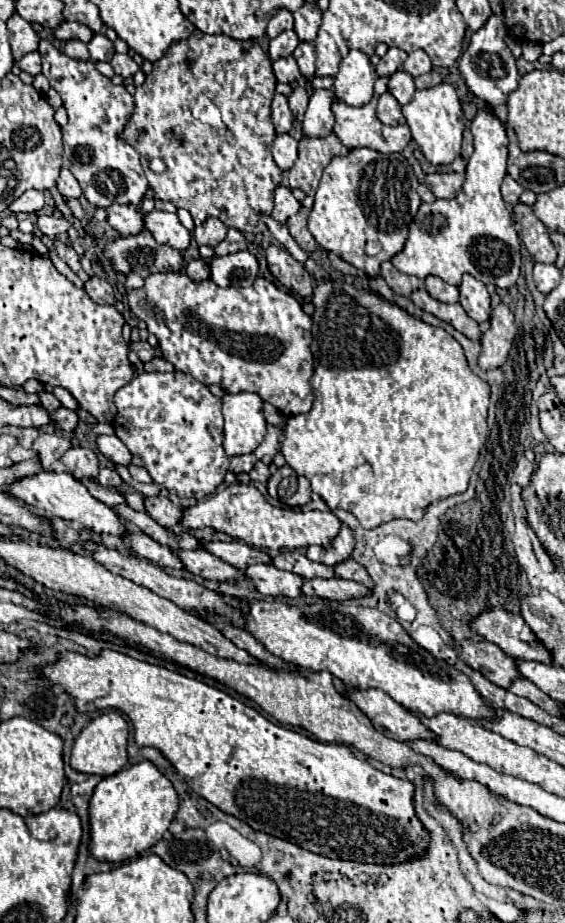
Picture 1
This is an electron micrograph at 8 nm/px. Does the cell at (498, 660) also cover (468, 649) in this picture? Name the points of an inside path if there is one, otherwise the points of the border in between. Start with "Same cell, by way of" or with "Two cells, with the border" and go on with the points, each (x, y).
Same cell, by way of (478, 659)

